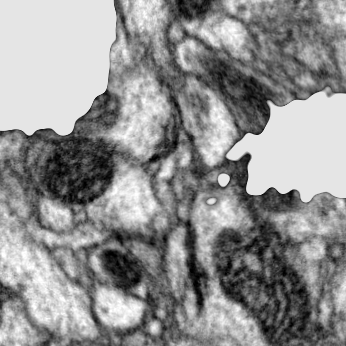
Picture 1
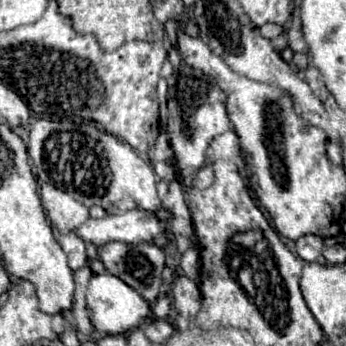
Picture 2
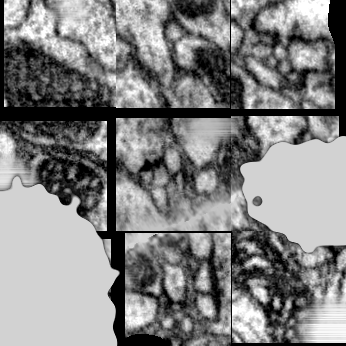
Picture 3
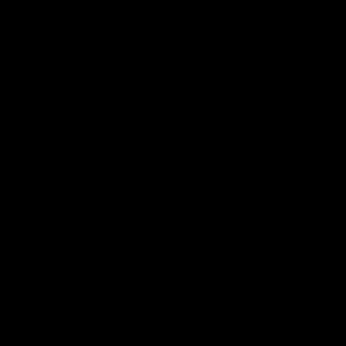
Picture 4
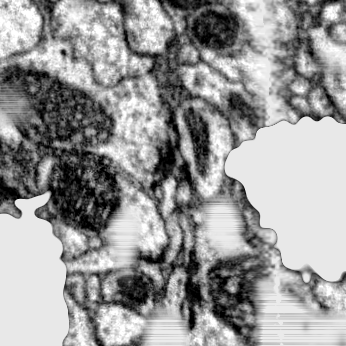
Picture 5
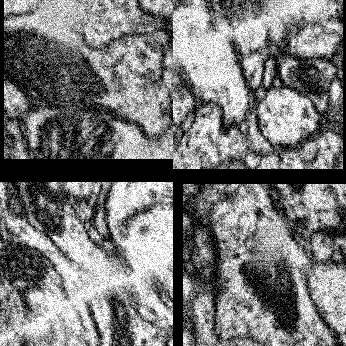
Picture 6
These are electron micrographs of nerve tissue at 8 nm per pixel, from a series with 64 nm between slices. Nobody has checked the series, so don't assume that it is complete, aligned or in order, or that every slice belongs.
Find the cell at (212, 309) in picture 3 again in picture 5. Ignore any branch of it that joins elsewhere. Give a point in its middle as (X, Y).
(186, 312)

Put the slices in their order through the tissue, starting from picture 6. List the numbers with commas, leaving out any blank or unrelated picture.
6, 2, 5, 1, 3

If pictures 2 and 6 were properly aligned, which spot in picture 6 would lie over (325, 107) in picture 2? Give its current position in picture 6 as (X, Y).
(163, 302)

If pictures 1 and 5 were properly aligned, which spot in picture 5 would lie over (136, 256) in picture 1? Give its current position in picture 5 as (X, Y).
(145, 281)

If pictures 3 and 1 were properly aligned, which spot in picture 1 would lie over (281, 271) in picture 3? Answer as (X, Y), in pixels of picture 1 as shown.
(278, 276)

